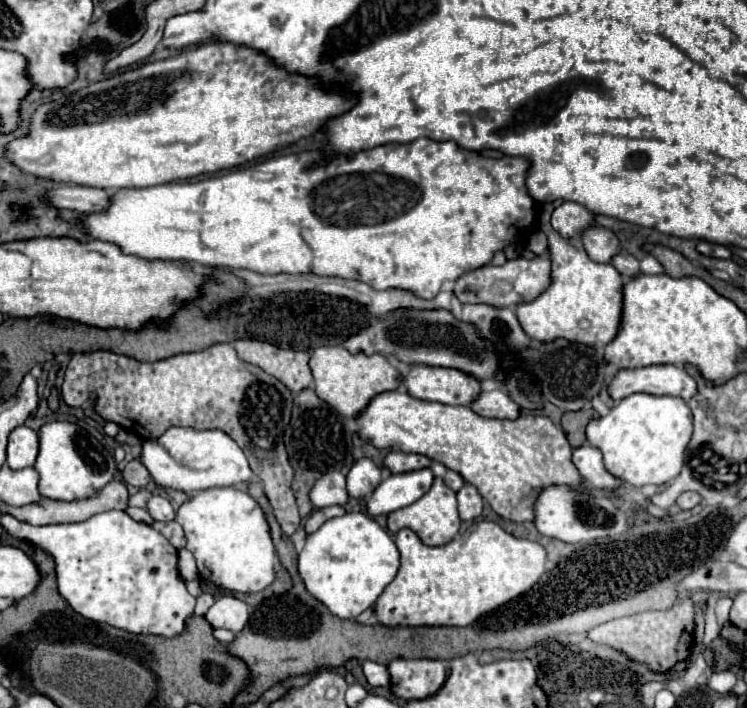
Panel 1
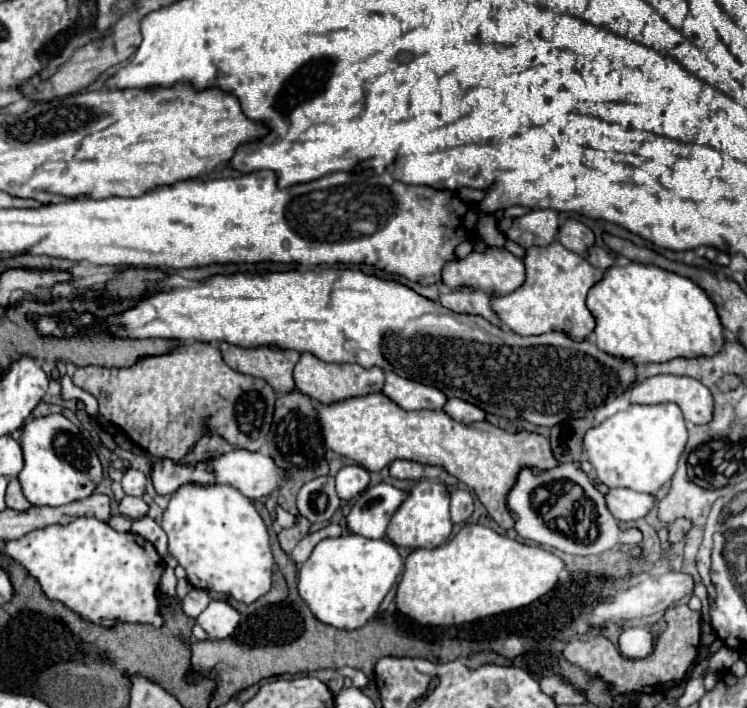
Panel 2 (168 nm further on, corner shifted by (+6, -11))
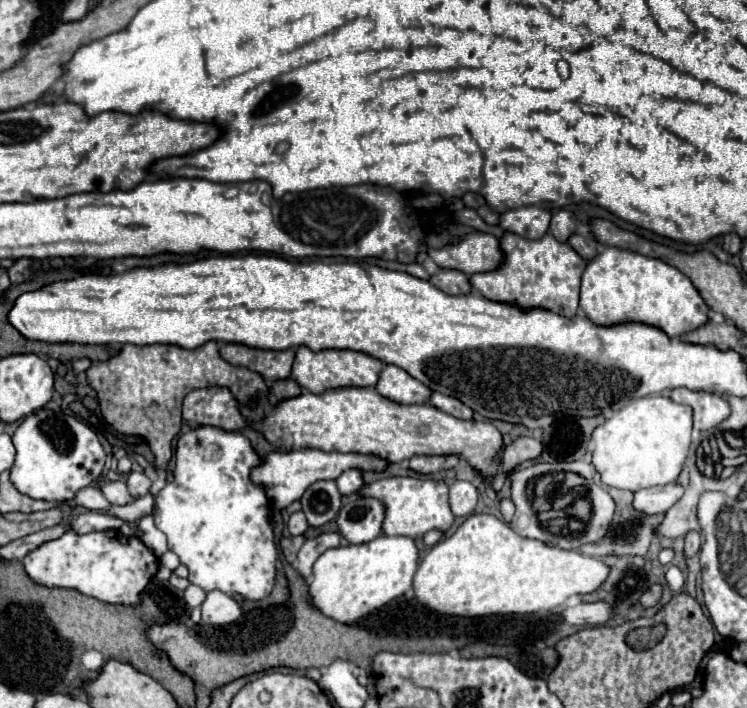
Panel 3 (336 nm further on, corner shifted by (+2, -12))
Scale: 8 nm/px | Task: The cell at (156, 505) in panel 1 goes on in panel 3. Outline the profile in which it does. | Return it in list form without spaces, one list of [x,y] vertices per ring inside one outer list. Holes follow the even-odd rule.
[[[108,480],[100,490],[102,490],[104,498],[108,502],[112,502],[112,504],[124,506],[124,504],[132,502],[132,496],[130,496],[130,492],[128,492],[128,488],[126,488],[126,484],[122,480]]]

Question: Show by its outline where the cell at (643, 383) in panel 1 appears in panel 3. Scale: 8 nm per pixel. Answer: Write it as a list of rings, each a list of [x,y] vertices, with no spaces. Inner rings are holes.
[[[674,388],[670,396],[678,404],[688,404],[694,408],[694,428],[696,430],[710,430],[730,416],[730,404],[720,394],[706,394],[706,392],[692,392],[688,388]]]

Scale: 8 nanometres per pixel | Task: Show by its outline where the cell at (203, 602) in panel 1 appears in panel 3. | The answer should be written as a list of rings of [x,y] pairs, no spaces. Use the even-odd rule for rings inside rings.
[[[190,584],[190,586],[184,590],[184,600],[186,600],[186,604],[188,604],[190,608],[200,606],[200,604],[204,602],[204,598],[206,598],[206,592],[204,592],[200,586]]]

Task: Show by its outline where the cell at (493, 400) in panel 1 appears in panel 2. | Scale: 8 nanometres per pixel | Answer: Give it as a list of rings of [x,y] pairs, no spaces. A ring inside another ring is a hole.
[[[448,399],[444,411],[460,421],[460,423],[476,423],[476,421],[486,421],[486,411],[480,411],[480,407],[472,403],[464,403],[462,399]]]

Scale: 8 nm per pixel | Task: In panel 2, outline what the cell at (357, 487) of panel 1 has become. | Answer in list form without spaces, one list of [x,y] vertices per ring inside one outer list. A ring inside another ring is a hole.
[[[348,465],[342,467],[336,475],[336,493],[340,499],[350,501],[356,495],[360,495],[370,483],[370,475],[364,467],[360,465]]]

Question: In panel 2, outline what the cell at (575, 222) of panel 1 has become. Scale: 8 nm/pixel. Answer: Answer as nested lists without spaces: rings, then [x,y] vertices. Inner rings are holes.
[[[540,209],[516,219],[514,225],[508,229],[506,237],[528,249],[534,245],[554,243],[556,231],[560,231],[558,213],[554,209]]]

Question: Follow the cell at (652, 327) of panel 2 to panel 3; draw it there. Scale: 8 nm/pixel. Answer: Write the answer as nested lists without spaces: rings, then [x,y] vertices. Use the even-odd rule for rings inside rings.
[[[612,246],[586,264],[580,286],[580,308],[594,324],[640,320],[664,330],[670,338],[694,330],[708,320],[708,306],[688,276],[658,258]]]

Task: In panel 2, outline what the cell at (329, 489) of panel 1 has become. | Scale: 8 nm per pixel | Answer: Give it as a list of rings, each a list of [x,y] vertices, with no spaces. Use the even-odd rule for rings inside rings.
[[[316,477],[308,481],[298,493],[298,511],[310,523],[326,523],[340,507],[334,491],[334,477]]]

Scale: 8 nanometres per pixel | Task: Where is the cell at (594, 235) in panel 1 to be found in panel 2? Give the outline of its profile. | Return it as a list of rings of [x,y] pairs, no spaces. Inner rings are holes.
[[[570,219],[566,225],[560,227],[558,241],[580,257],[588,257],[588,247],[594,247],[594,233],[580,221]]]

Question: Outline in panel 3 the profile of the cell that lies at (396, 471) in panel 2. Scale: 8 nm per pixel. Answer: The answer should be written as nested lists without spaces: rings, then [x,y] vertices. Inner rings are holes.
[[[412,456],[410,458],[410,468],[422,474],[432,474],[440,472],[446,468],[446,456]]]

